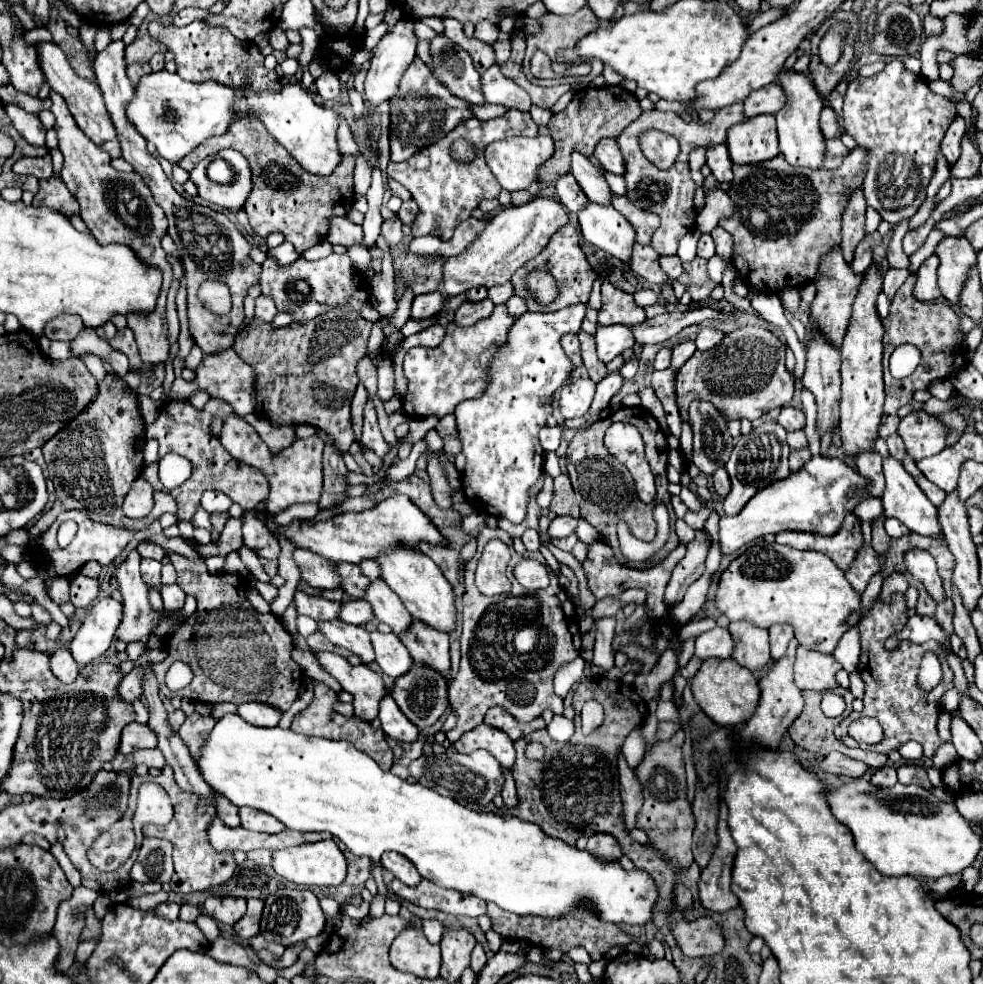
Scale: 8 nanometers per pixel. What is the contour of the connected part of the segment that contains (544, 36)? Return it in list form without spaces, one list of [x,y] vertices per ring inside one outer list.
[[[587,7],[579,9],[575,15],[569,15],[569,17],[545,13],[539,17],[539,23],[541,23],[541,31],[537,35],[535,33],[525,35],[527,49],[525,49],[522,66],[529,79],[533,78],[530,72],[530,61],[535,51],[545,51],[551,57],[551,61],[555,61],[557,49],[573,47],[579,37],[599,27],[599,19]]]

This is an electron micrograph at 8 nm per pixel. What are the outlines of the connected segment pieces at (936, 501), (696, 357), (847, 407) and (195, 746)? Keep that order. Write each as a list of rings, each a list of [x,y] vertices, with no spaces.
[[[907,455],[907,457],[903,459],[903,465],[905,465],[907,473],[915,479],[915,483],[921,487],[921,491],[927,495],[927,499],[929,499],[935,507],[939,507],[939,505],[943,503],[943,499],[945,499],[947,493],[943,493],[937,485],[933,485],[931,481],[927,481],[927,477],[923,477],[923,473],[919,471],[919,467],[917,467],[915,461],[911,459],[911,455]]]
[[[741,327],[725,335],[715,349],[695,351],[675,379],[683,419],[687,419],[687,407],[693,399],[707,399],[721,409],[727,421],[753,421],[775,407],[787,405],[795,393],[795,379],[785,367],[785,343],[763,327]]]
[[[871,263],[863,273],[863,281],[859,285],[859,293],[853,303],[851,325],[847,327],[843,345],[841,345],[841,423],[839,433],[843,441],[843,451],[847,455],[855,455],[863,449],[873,449],[873,441],[879,435],[879,421],[883,415],[883,323],[877,313],[877,295],[883,291],[883,269],[879,263]]]
[[[197,711],[193,715],[189,715],[185,719],[185,723],[179,727],[179,735],[181,739],[187,743],[193,759],[199,751],[199,741],[203,739],[203,733],[207,733],[207,729],[211,729],[215,725],[215,719],[211,715],[199,715]]]

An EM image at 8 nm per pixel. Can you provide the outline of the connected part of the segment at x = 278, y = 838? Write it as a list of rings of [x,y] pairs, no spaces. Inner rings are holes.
[[[213,817],[207,827],[209,843],[217,853],[233,853],[233,851],[253,851],[253,849],[285,849],[295,843],[315,843],[323,839],[333,839],[329,833],[295,833],[281,831],[277,835],[269,833],[253,833],[243,827],[227,827],[219,817]]]

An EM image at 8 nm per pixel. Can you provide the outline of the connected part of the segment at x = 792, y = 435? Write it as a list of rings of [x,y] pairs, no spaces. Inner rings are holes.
[[[789,431],[787,433],[787,441],[789,441],[791,450],[803,449],[803,447],[808,446],[808,441],[805,439],[805,431]]]

